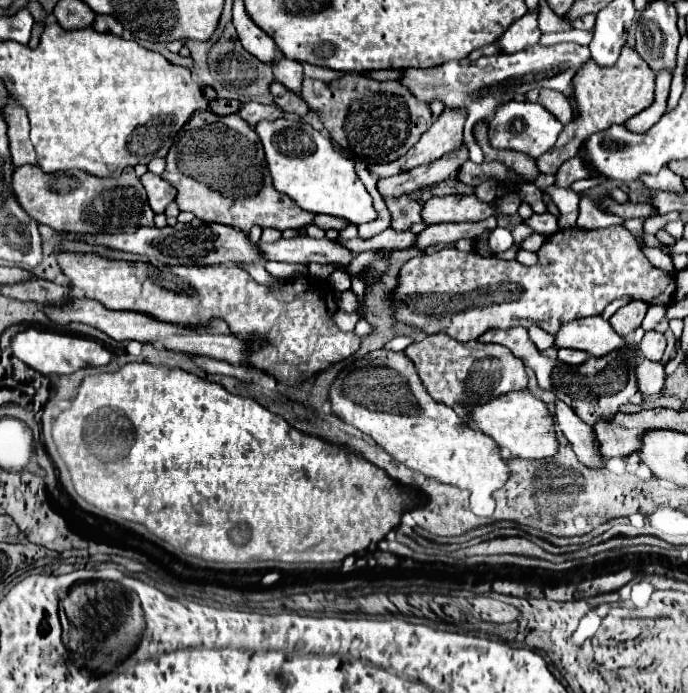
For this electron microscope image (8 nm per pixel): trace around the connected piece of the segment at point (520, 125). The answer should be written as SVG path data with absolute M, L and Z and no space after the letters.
M511 101L511 103L503 103L499 107L499 111L495 113L495 117L489 121L489 143L491 143L491 147L525 153L525 155L537 159L539 155L543 155L545 151L549 151L555 145L561 129L563 129L563 125L545 107L541 107L537 103Z

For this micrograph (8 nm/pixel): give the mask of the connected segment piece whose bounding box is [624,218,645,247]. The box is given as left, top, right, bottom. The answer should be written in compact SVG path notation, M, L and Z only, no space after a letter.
M633 218L625 222L624 226L635 236L640 247L644 244L641 239L641 234L643 232L643 221L645 218Z

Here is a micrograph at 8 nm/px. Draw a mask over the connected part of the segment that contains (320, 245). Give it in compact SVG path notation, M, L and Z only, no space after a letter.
M293 237L279 239L275 243L257 243L263 251L265 261L283 261L283 263L343 263L347 265L353 259L353 253L345 247L333 243L331 239L311 239L311 237Z

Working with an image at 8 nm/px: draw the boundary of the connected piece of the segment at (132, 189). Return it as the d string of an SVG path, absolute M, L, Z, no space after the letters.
M23 165L17 167L13 173L11 191L17 199L17 203L27 211L31 219L35 219L41 225L51 227L57 233L131 233L137 231L143 225L153 225L155 213L151 211L147 203L145 189L135 175L133 167L127 167L119 177L93 177L85 175L85 171L73 169L73 171L59 171L59 173L43 173L39 167Z

